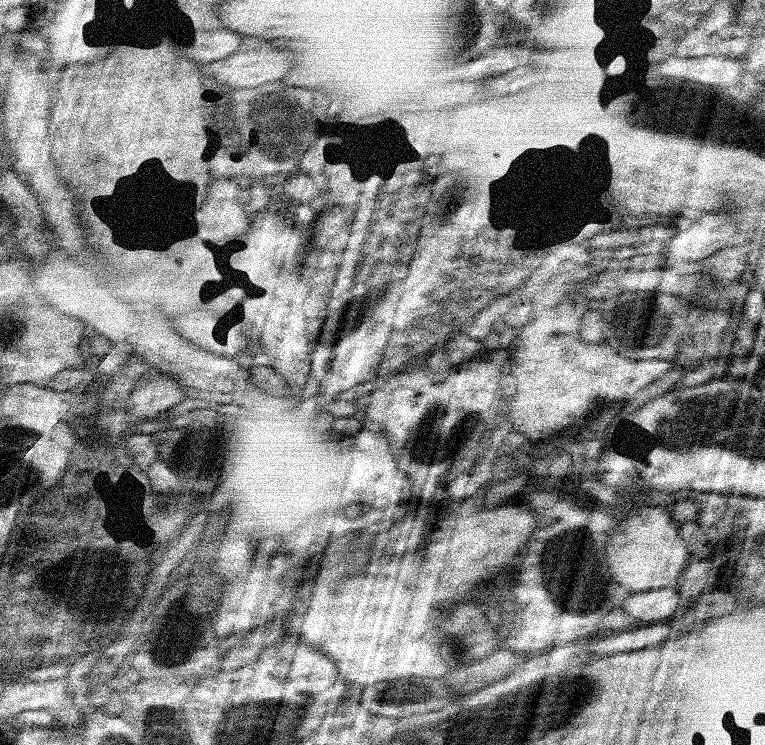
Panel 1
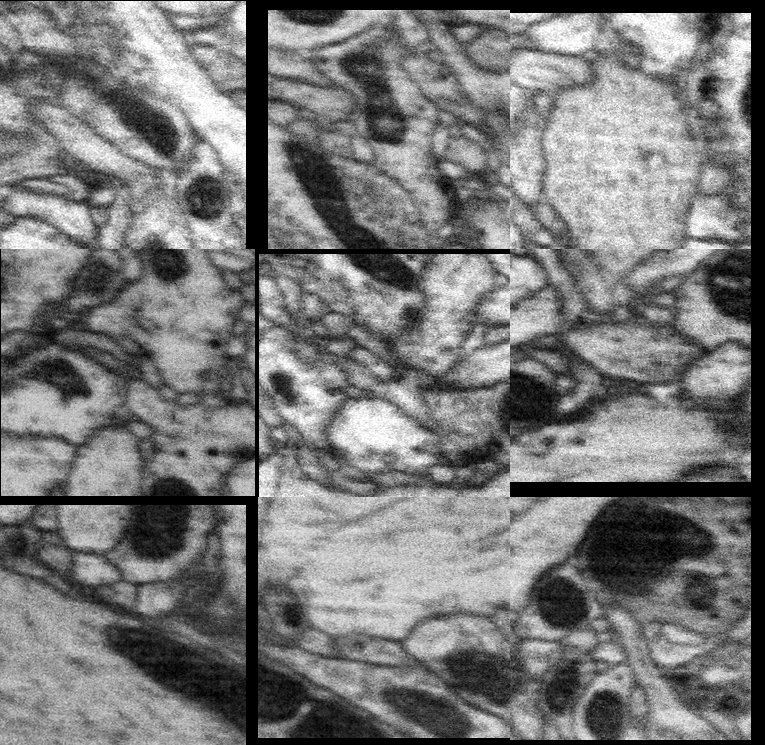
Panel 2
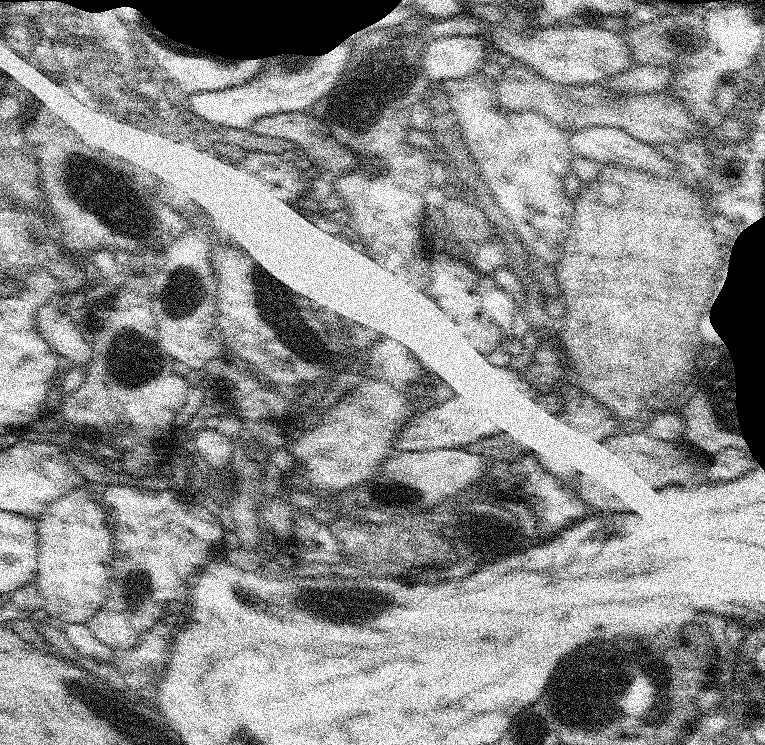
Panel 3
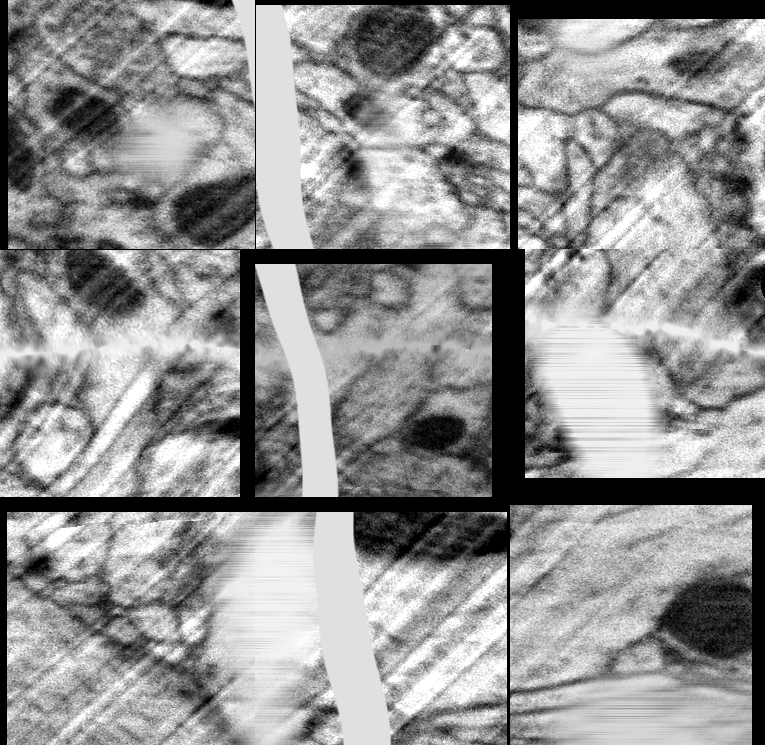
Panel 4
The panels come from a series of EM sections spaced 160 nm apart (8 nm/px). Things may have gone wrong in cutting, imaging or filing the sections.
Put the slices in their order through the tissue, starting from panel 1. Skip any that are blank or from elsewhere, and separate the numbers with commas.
1, 2, 3, 4

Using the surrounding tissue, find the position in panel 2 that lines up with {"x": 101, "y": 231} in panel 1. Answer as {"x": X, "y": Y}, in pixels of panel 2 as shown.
{"x": 646, "y": 224}

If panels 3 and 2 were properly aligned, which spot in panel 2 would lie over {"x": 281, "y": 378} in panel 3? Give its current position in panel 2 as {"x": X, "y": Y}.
{"x": 341, "y": 286}

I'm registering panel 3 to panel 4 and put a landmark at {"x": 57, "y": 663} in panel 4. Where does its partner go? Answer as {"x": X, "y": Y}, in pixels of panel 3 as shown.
{"x": 11, "y": 686}

